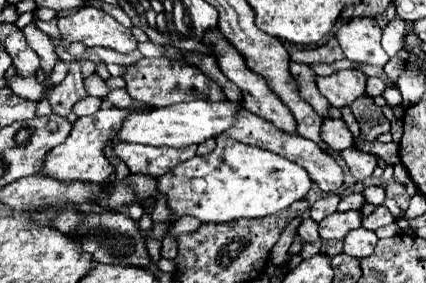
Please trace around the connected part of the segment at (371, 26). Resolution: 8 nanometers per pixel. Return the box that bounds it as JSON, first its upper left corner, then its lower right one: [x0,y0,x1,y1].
[336,18,388,66]

